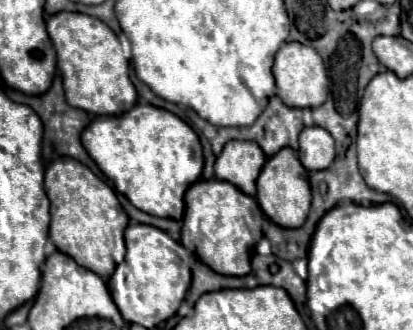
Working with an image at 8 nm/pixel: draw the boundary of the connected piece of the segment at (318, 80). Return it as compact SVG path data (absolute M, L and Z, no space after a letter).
M287 42L275 54L273 76L277 82L277 96L293 108L315 108L321 106L327 98L327 70L323 58L311 46L303 46L299 42Z

